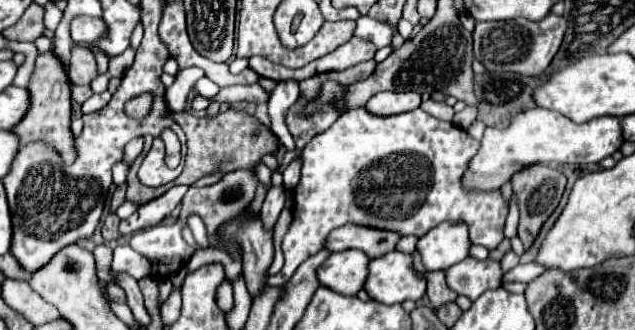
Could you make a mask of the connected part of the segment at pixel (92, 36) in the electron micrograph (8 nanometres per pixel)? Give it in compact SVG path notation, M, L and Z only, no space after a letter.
M76 16L70 22L70 34L74 42L94 42L106 34L106 26L102 18Z

